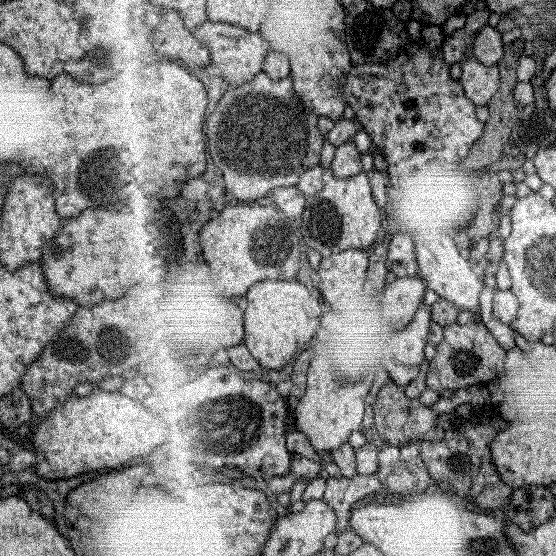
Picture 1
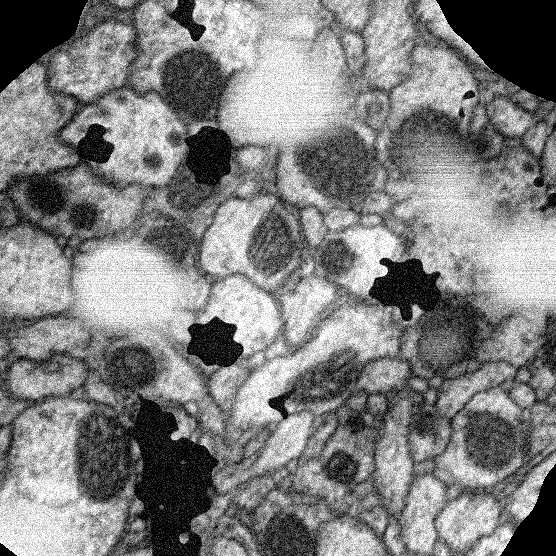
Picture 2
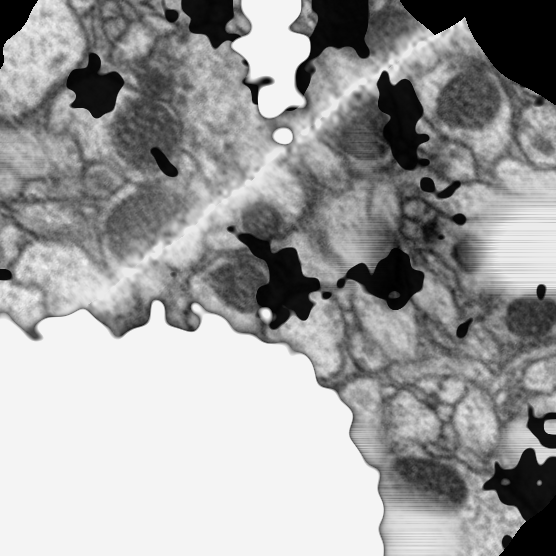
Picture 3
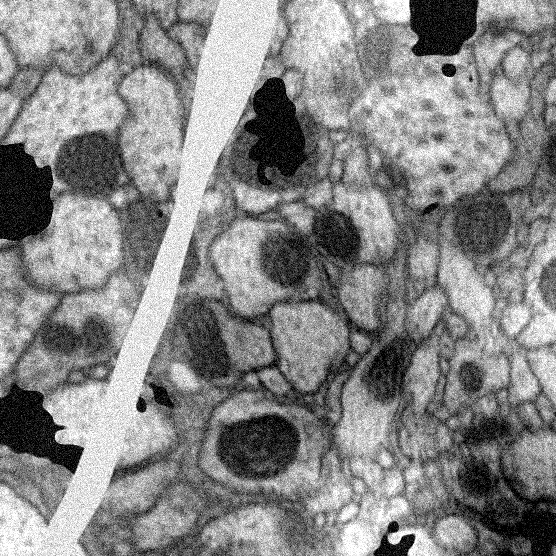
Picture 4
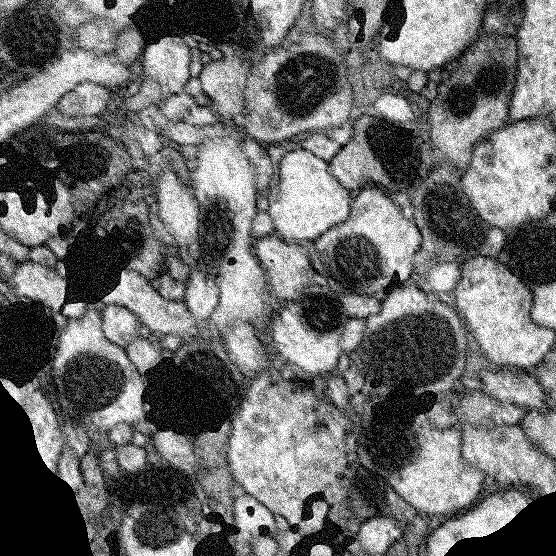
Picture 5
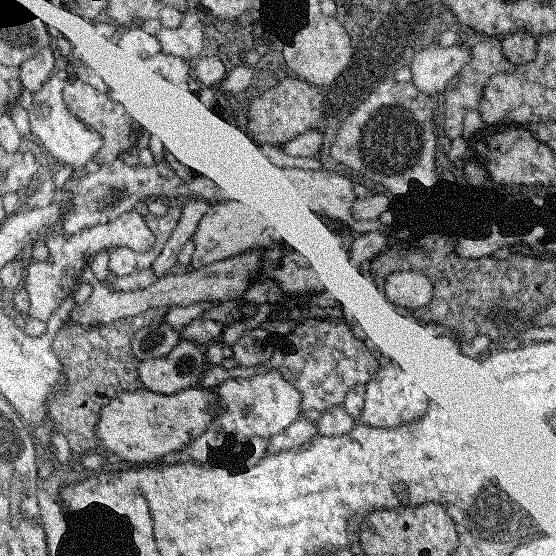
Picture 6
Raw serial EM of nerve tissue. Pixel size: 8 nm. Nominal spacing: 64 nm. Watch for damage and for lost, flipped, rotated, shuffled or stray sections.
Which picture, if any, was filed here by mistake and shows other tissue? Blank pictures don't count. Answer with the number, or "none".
6

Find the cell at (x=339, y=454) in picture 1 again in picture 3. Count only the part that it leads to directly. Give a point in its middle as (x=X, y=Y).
(x=428, y=385)

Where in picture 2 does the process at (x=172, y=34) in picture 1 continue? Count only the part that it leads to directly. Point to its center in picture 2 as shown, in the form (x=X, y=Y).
(x=327, y=59)

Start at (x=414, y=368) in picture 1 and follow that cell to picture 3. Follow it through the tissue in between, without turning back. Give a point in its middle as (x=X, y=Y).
(x=429, y=291)

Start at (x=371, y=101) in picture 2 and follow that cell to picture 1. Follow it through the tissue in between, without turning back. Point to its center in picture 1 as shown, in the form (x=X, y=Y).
(x=276, y=64)

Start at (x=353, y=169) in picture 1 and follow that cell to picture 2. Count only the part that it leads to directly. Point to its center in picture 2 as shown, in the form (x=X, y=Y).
(x=415, y=206)

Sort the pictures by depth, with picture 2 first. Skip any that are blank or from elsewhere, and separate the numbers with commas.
2, 3, 5, 4, 1

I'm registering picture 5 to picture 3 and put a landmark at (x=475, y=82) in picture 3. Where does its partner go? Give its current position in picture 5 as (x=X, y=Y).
(x=83, y=399)

